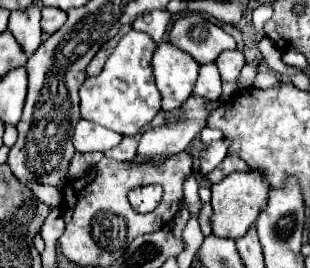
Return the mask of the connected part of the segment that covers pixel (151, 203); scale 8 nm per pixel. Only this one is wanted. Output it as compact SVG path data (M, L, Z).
M153 184L148 186L138 187L128 194L128 200L132 204L132 208L140 214L152 212L158 208L160 200L162 200L163 189L160 185Z

